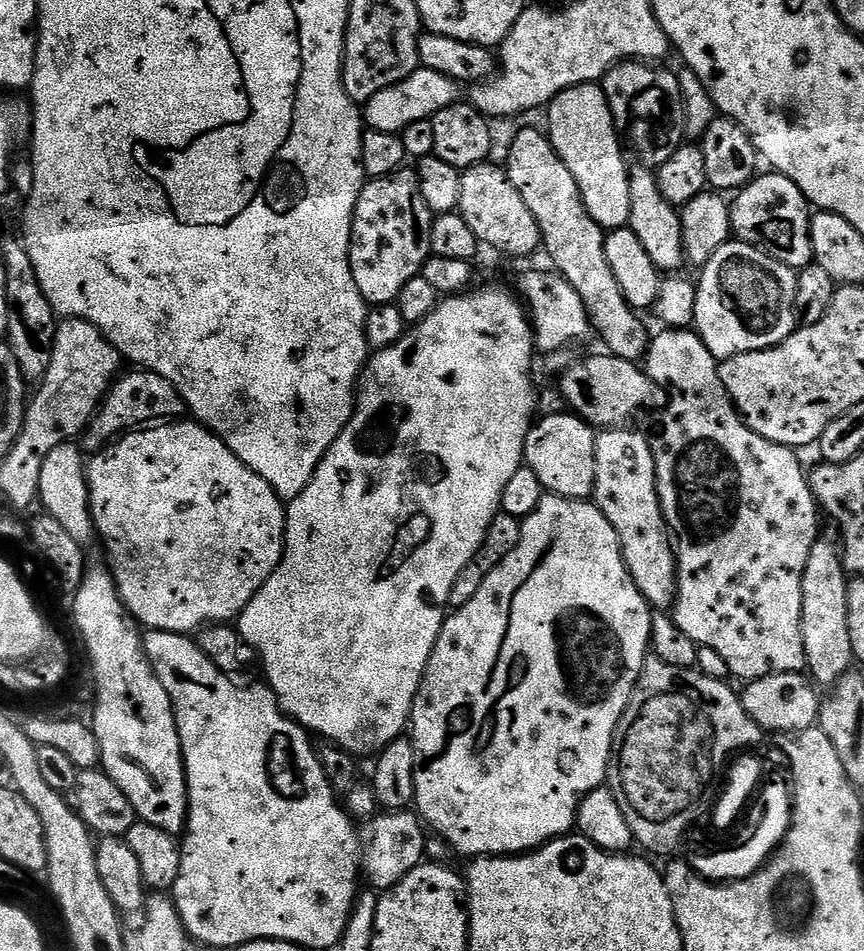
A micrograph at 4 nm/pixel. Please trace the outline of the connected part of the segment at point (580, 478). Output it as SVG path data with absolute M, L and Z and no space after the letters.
M575 414L537 419L524 443L524 464L542 482L545 493L588 500L596 491L596 437L592 425Z

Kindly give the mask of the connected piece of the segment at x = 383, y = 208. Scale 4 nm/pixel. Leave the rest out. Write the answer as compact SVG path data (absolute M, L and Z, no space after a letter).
M405 166L399 172L392 172L377 180L369 179L360 191L356 209L352 215L352 241L350 242L350 270L354 274L354 282L358 282L358 290L364 301L371 305L390 304L400 296L402 286L410 282L410 278L421 275L424 264L432 255L430 246L430 230L434 213L426 206L426 198L418 195L416 173Z

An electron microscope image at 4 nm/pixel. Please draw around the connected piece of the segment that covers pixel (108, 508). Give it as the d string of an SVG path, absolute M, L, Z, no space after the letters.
M165 422L121 436L111 446L95 453L87 461L86 479L88 482L88 504L92 508L92 522L98 536L104 539L104 544L108 547L109 554L112 555L110 568L115 575L120 598L124 601L129 612L145 629L192 634L201 626L208 626L213 622L235 621L244 611L245 606L254 598L254 594L258 594L264 583L276 573L280 566L280 560L284 557L286 504L262 477L254 474L254 470L246 467L220 441L220 437L215 432L209 432L199 422L180 423L184 422Z

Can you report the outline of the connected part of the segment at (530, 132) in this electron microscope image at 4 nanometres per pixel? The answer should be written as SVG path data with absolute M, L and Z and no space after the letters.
M524 128L512 140L508 148L508 164L506 171L510 182L520 192L530 213L541 231L543 251L548 251L552 259L551 267L578 290L582 302L588 311L595 333L605 344L607 351L618 358L626 358L633 362L645 359L648 350L650 333L639 320L637 309L631 308L618 286L618 278L614 278L614 270L610 270L610 262L606 262L604 249L605 229L601 228L586 210L586 202L582 202L582 194L578 190L578 182L574 182L574 174L566 170L566 162L558 158L551 140L543 131L536 128Z

